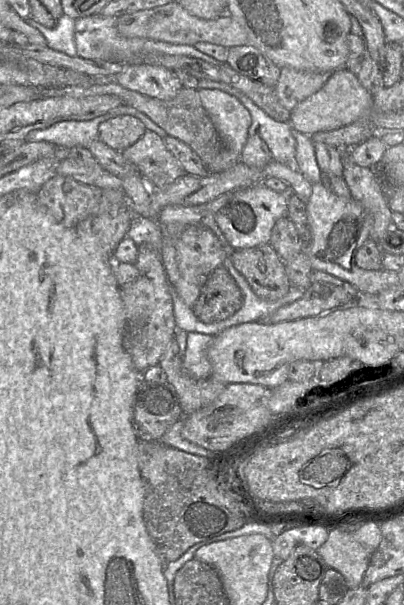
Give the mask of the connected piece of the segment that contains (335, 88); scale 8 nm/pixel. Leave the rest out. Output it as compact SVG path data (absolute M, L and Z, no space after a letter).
M344 68L333 72L319 91L298 103L290 111L289 122L297 131L311 135L349 125L363 117L370 117L375 124L378 116L373 111L372 95L360 84L355 74Z

